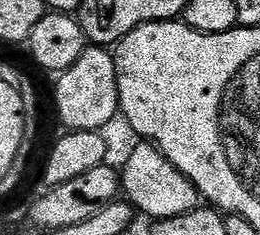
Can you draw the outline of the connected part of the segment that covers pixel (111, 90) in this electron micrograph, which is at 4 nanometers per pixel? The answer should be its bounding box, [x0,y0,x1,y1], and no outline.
[54,45,119,131]

